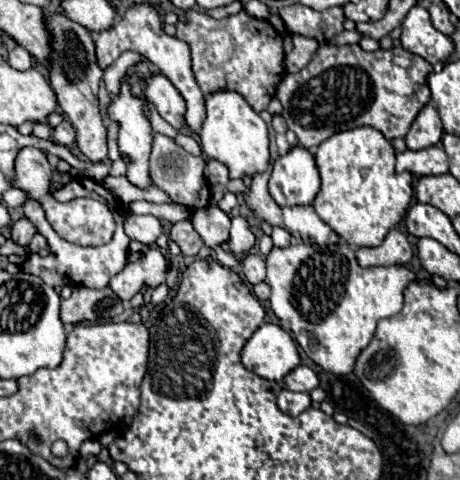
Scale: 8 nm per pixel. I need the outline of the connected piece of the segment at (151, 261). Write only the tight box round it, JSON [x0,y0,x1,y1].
[109,246,169,302]

